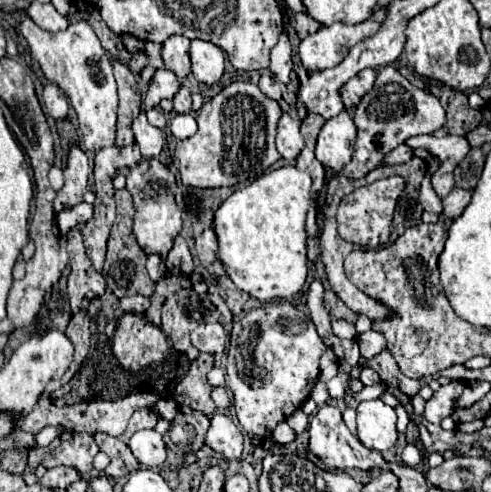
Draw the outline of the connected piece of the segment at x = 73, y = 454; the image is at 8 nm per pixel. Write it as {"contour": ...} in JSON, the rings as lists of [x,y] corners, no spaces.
{"contour":[[[75,434],[71,440],[61,442],[59,448],[53,450],[53,454],[47,454],[42,461],[42,465],[49,469],[59,465],[73,466],[75,470],[91,472],[93,466],[93,456],[99,452],[95,440],[91,434]]]}

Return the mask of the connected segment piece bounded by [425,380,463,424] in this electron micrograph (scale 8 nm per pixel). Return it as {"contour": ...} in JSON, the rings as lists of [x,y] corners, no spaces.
{"contour":[[[453,380],[447,386],[441,386],[437,392],[433,392],[433,396],[427,400],[425,406],[425,418],[431,424],[439,424],[445,416],[449,416],[455,408],[455,400],[461,396],[463,392],[463,382]]]}

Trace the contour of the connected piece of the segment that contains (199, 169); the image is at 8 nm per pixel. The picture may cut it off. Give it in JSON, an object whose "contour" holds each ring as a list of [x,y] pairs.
{"contour":[[[231,82],[197,114],[199,130],[177,144],[181,182],[191,188],[219,188],[249,184],[281,158],[275,148],[275,130],[281,106],[251,82]]]}

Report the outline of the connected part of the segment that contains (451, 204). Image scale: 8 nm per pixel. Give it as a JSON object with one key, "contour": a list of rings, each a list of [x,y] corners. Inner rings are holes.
{"contour":[[[453,188],[451,194],[443,198],[443,214],[447,218],[459,218],[469,202],[471,202],[471,192],[469,190]]]}

